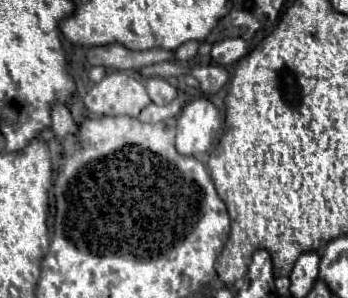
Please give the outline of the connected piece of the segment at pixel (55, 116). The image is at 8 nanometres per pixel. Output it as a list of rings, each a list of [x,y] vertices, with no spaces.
[[[59,104],[59,106],[53,106],[51,110],[51,120],[53,120],[53,126],[51,130],[55,132],[57,138],[67,138],[69,134],[77,134],[77,124],[73,122],[71,118],[71,112],[67,106]]]

